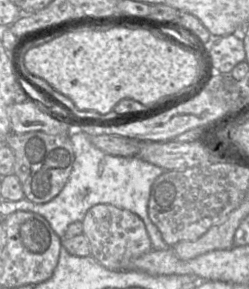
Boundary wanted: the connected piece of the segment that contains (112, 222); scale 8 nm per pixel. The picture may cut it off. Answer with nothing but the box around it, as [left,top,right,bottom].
[83,204,152,271]

